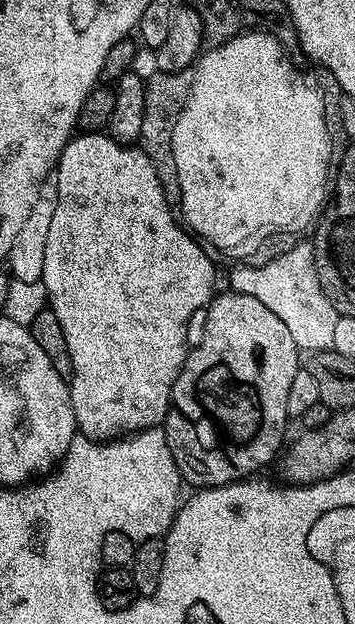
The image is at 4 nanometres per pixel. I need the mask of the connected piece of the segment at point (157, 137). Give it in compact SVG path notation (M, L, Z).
M191 65L173 74L155 74L147 78L144 83L146 104L142 112L142 132L138 146L154 164L168 202L171 198L176 198L176 178L180 178L180 166L176 166L176 126L180 126L180 118L184 118L188 102L192 102L192 90L196 90L196 78L200 78L200 66Z

